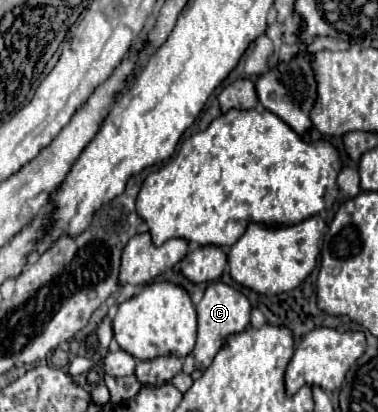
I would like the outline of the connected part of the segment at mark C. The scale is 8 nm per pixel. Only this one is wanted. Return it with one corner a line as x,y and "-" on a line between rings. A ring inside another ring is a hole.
210,283
204,291
202,301
196,305
198,313
198,341
192,351
196,369
206,369
212,363
212,357
224,347
224,341
232,333
242,333
250,325
250,301
238,291
224,283

